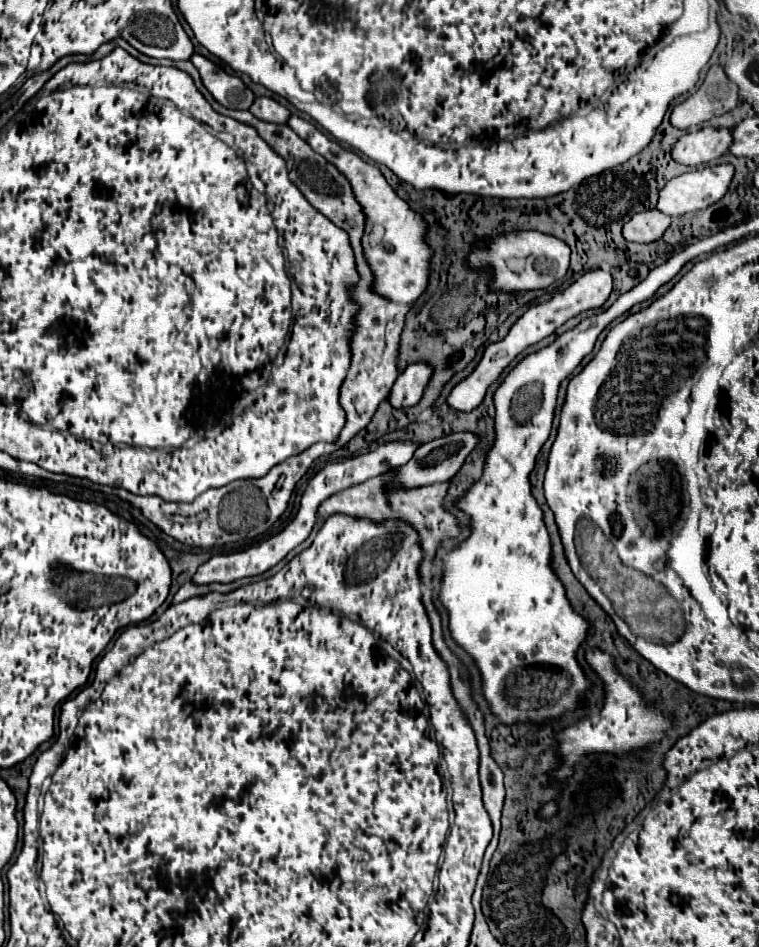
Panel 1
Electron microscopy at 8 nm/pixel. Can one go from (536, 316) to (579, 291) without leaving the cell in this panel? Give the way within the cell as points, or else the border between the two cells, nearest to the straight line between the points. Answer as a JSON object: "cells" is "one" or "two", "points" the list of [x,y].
{"cells":"one","points":[[557,304]]}

